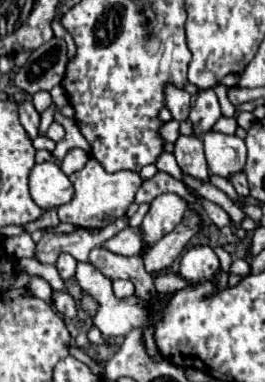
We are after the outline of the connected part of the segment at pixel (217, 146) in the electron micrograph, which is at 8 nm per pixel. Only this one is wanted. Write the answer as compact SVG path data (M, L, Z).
M207 131L203 137L205 157L209 171L219 177L229 177L235 171L243 171L247 159L247 149L243 139L237 135L225 135L217 131Z

